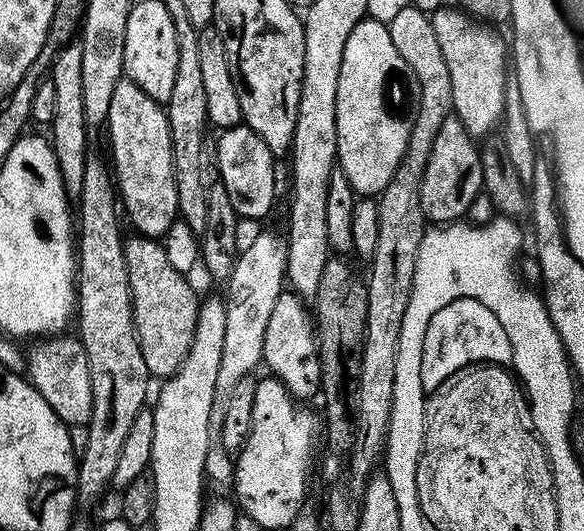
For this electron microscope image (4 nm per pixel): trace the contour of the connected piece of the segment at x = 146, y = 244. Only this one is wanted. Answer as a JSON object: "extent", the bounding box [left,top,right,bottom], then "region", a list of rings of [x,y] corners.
{"extent":[124,234,200,380],"region":[[[137,234],[130,236],[125,239],[124,255],[130,280],[135,332],[149,375],[163,380],[181,366],[190,350],[194,328],[197,327],[197,313],[200,311],[200,296],[188,282],[187,275],[178,272],[170,264],[163,245],[157,239]]]}

